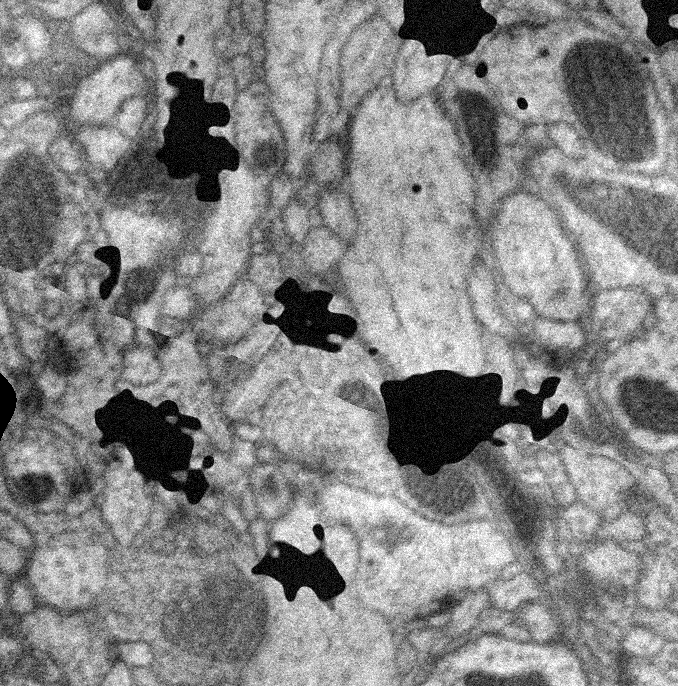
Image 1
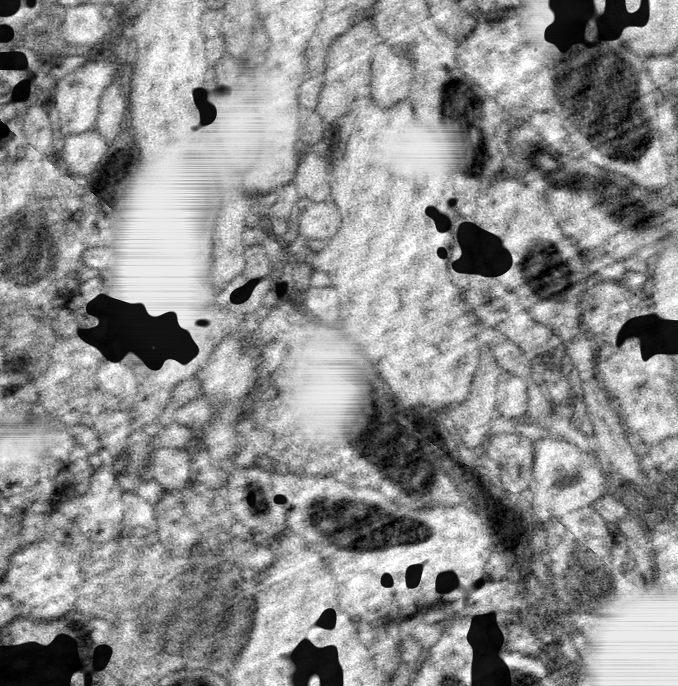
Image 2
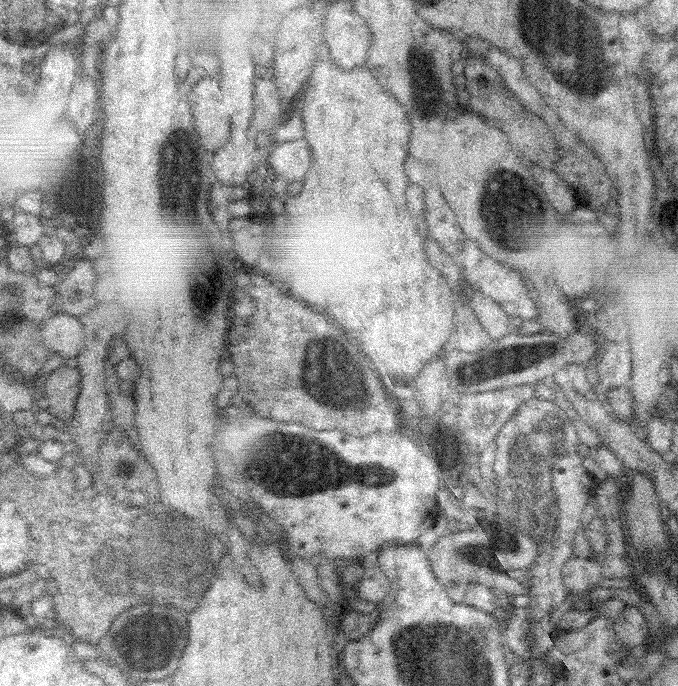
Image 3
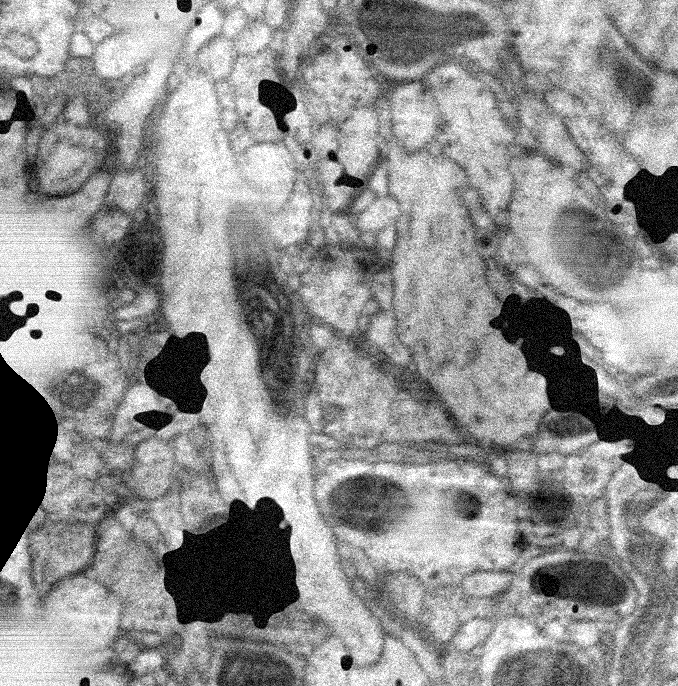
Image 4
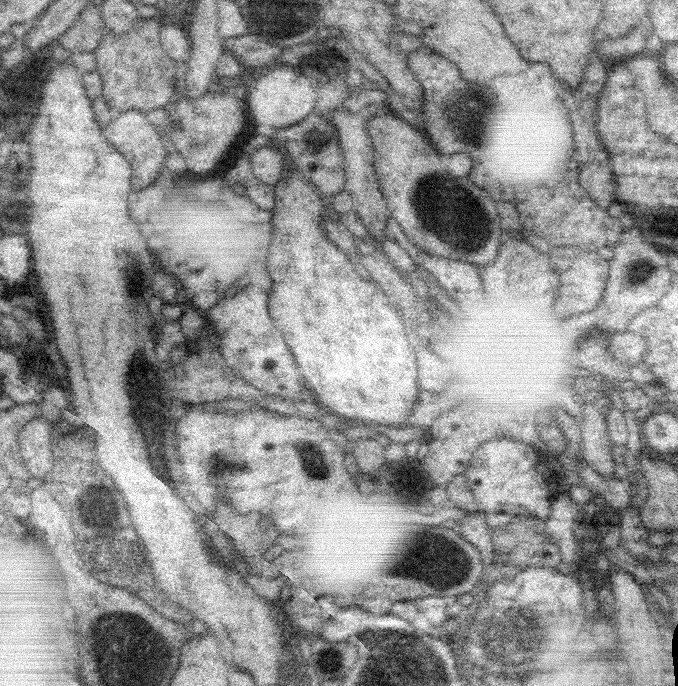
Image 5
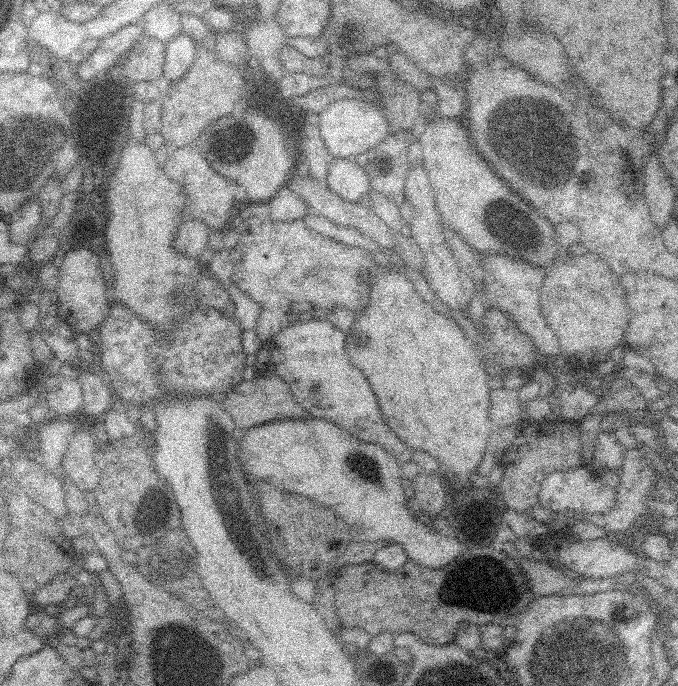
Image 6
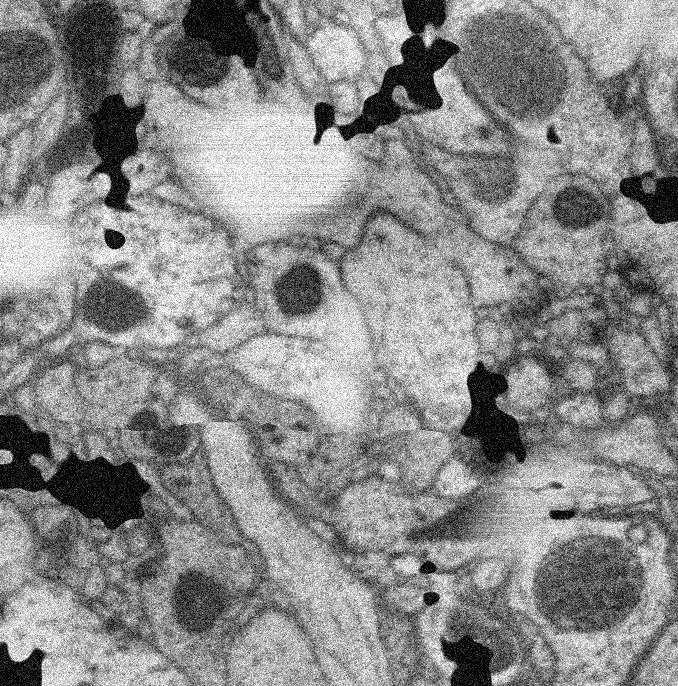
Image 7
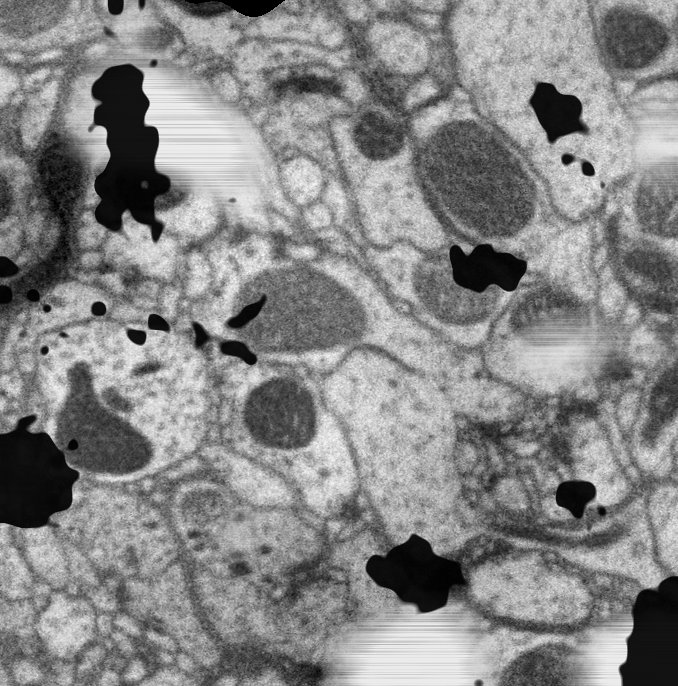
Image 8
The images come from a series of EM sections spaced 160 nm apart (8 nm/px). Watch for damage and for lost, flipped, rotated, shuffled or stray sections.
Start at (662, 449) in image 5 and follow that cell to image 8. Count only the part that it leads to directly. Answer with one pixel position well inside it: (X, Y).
(668, 504)

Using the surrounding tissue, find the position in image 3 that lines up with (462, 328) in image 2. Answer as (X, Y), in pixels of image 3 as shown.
(430, 275)

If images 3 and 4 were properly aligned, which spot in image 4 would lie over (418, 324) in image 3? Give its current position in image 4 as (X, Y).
(512, 383)

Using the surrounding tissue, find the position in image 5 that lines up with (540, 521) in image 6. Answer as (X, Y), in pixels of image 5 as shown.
(471, 495)

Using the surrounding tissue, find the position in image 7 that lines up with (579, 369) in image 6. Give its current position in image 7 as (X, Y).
(564, 292)

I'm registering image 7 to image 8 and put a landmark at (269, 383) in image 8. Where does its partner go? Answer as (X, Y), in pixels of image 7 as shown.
(292, 258)

